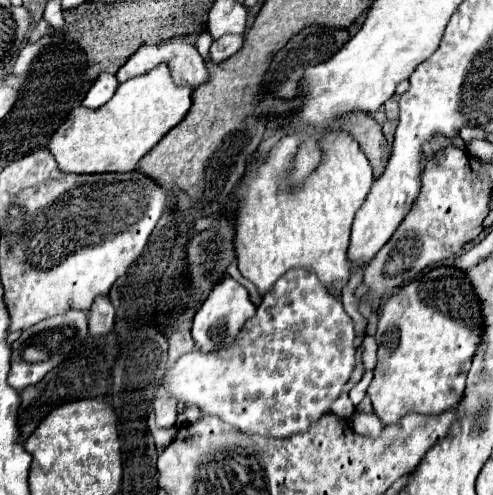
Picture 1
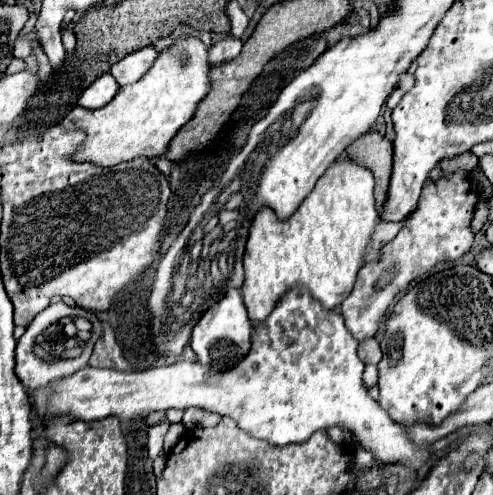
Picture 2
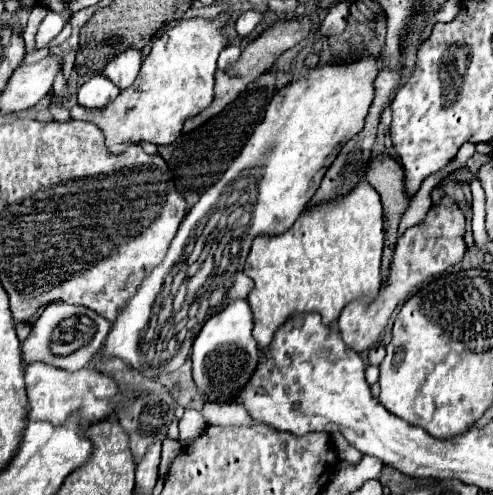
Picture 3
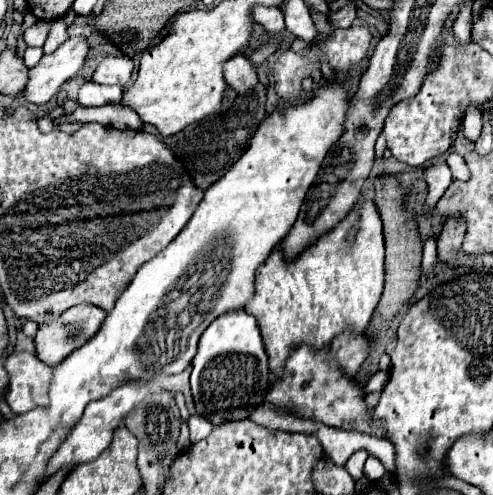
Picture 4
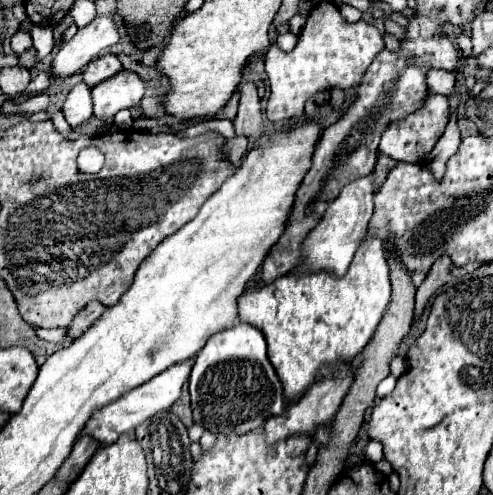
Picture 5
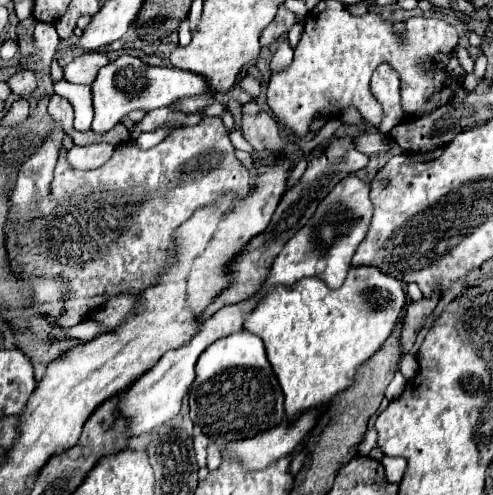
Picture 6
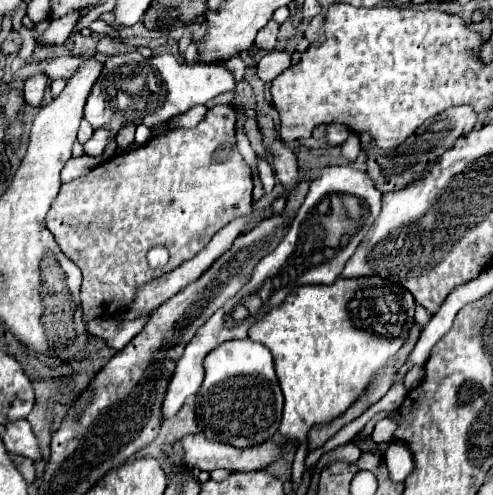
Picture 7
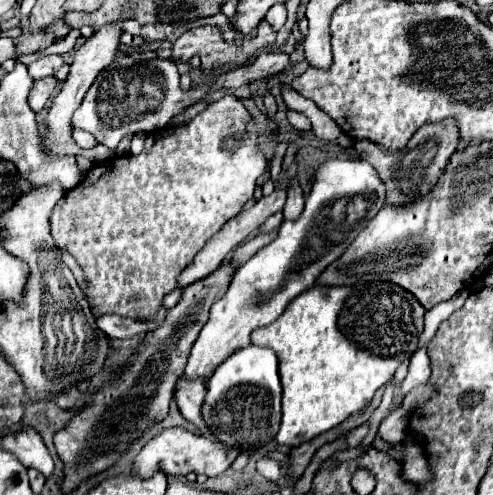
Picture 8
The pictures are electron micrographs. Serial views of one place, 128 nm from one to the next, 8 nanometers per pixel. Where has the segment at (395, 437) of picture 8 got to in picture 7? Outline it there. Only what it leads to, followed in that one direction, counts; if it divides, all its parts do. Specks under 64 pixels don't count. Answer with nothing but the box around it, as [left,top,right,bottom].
[370,418,396,442]

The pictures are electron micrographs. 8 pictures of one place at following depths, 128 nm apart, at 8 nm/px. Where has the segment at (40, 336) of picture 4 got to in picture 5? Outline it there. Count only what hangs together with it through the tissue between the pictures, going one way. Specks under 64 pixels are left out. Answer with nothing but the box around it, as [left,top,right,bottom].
[68,302,106,342]

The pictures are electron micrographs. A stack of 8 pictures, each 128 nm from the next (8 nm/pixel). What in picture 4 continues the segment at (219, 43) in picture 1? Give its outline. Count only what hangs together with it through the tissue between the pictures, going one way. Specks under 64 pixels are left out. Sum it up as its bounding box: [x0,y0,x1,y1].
[224,54,258,94]

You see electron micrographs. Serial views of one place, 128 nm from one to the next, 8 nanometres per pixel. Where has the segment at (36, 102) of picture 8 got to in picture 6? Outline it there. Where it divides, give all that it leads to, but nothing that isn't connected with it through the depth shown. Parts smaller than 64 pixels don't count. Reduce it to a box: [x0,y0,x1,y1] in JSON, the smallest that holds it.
[6,70,36,96]

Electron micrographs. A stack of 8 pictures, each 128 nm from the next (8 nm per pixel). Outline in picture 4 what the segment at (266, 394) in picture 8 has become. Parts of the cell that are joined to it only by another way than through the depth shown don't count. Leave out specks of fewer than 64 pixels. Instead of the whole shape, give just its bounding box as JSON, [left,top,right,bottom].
[190,310,270,424]

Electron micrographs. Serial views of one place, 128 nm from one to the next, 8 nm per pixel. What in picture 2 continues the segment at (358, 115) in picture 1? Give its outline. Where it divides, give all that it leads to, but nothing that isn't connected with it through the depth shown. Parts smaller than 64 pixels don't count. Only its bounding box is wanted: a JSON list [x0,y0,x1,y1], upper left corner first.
[346,130,392,210]

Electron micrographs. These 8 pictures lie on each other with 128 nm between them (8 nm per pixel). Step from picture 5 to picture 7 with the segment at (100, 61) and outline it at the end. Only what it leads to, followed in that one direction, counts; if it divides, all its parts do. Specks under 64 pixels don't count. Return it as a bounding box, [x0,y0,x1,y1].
[44,56,86,80]

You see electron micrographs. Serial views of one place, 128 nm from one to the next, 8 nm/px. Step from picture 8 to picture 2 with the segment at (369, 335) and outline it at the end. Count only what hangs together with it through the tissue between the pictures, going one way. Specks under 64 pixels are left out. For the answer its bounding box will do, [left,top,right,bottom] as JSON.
[240,160,378,324]

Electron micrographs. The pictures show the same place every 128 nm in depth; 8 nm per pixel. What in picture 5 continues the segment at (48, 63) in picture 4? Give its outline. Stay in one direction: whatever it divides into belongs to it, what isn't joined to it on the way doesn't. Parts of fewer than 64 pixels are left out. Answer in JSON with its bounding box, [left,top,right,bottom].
[50,16,118,84]

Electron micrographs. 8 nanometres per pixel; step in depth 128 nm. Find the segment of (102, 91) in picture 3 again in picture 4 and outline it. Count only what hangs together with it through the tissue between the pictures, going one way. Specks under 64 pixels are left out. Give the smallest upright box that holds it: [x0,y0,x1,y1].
[78,82,122,108]

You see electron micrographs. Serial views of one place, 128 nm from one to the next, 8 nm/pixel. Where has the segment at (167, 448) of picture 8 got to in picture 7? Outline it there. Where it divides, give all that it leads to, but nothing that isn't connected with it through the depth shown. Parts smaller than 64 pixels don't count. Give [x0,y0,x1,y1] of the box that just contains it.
[182,434,282,472]

